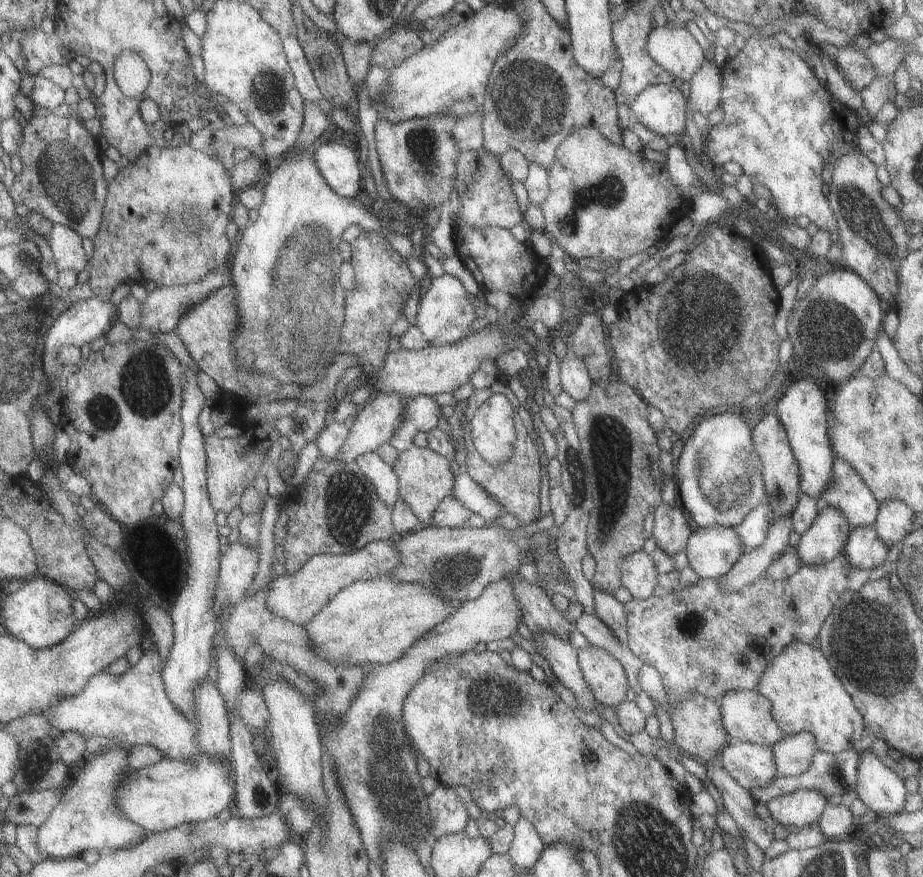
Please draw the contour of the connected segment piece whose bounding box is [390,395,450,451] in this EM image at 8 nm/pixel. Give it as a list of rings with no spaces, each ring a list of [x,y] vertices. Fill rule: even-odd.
[[[422,395],[408,400],[405,420],[398,426],[398,432],[390,444],[400,451],[412,448],[420,432],[430,433],[434,428],[439,428],[442,416],[449,413],[450,410],[440,406],[434,396]]]

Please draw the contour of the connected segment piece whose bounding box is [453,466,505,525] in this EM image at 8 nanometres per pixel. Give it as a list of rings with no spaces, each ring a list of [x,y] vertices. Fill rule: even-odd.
[[[467,466],[462,467],[460,472],[458,472],[457,487],[454,488],[453,495],[460,502],[466,504],[472,514],[482,516],[488,525],[505,514],[504,508],[500,506],[500,502],[470,479]]]

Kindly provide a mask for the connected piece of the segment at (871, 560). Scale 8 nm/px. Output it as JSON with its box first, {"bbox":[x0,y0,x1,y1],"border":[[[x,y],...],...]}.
{"bbox":[842,526,889,570],"border":[[[870,526],[851,530],[842,554],[852,564],[852,568],[871,570],[882,565],[888,556],[888,550],[889,547],[878,540],[878,534]]]}

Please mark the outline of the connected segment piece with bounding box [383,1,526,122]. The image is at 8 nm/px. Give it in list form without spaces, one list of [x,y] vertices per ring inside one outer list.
[[[493,1],[458,26],[450,27],[437,41],[391,70],[387,80],[390,84],[388,108],[383,116],[394,122],[432,117],[458,100],[469,99],[476,100],[480,110],[496,60],[518,42],[524,24],[524,12],[514,6],[514,1]]]

